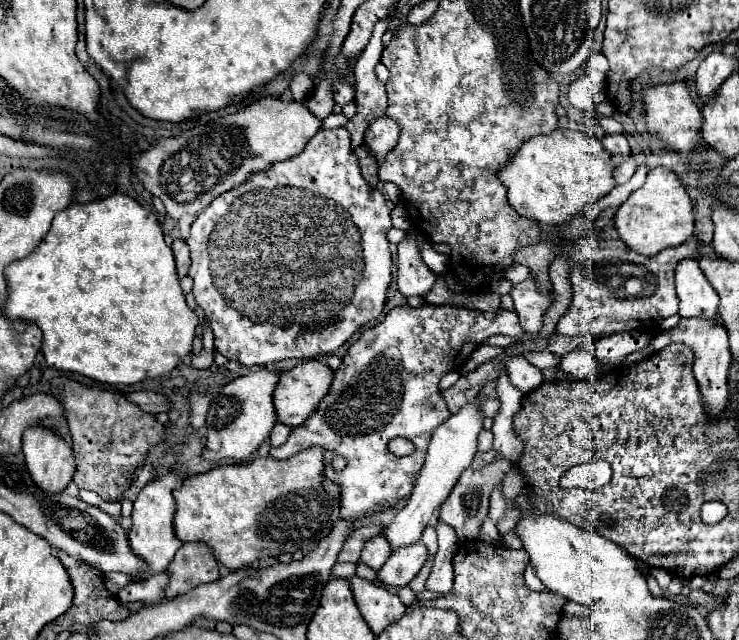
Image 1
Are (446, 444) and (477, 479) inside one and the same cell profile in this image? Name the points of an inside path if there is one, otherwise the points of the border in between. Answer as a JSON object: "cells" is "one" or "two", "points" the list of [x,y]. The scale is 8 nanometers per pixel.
{"cells":"two","points":[[440,509],[456,487],[456,484],[458,484],[460,476],[468,468],[471,468]]}

